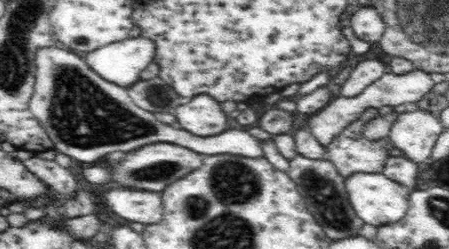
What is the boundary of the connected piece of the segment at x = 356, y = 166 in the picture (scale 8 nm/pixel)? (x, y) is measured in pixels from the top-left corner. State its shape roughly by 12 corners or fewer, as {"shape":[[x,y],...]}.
{"shape":[[368,108],[326,146],[344,178],[380,173],[387,139],[370,140],[364,126],[378,118]]}

